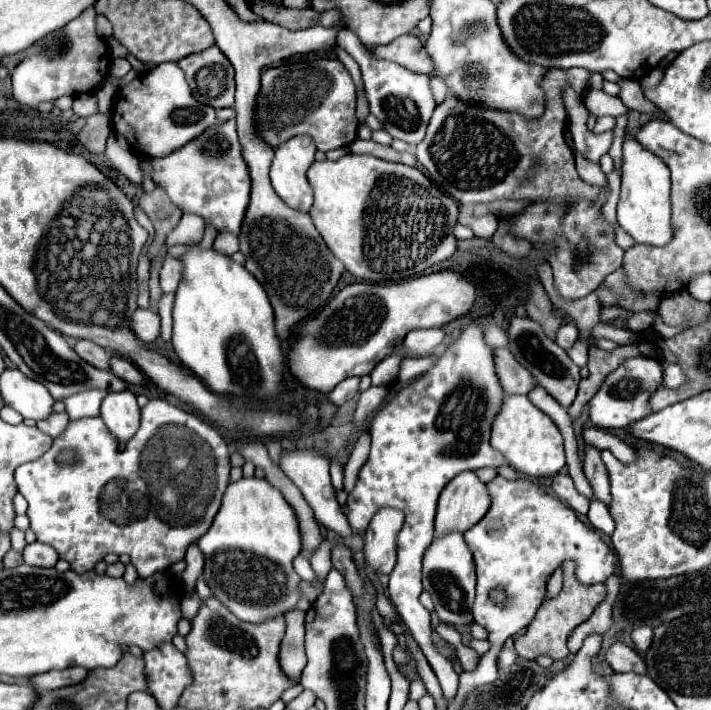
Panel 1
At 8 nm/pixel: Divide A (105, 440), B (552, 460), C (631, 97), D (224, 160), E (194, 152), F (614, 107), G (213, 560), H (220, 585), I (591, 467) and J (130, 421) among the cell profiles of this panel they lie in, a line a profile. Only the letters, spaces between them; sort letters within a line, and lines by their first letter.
A
B
C
D E
F
G H
I
J

